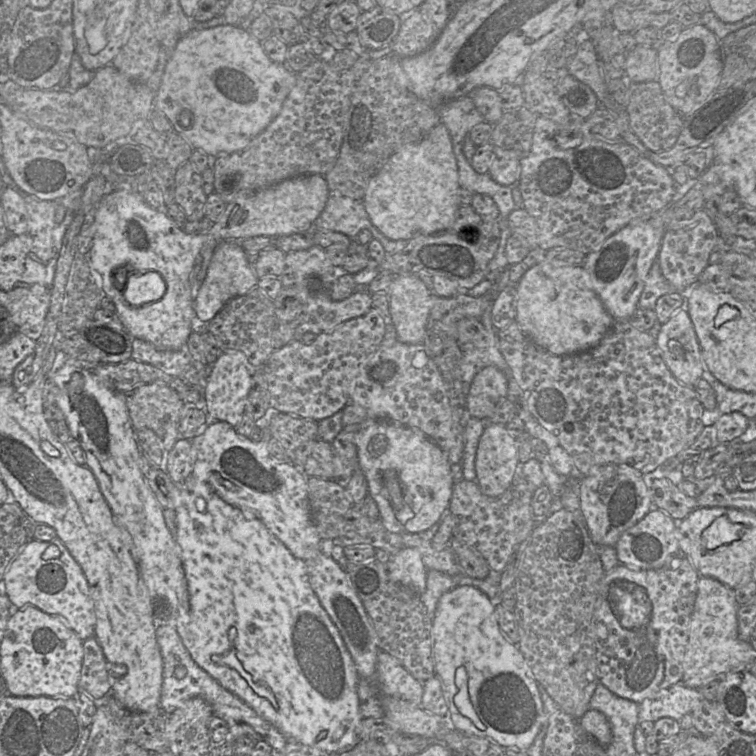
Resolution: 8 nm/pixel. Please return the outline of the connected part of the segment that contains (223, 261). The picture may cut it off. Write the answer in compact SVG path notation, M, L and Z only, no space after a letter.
M219 242L213 252L205 279L193 300L195 315L203 323L213 319L231 299L245 295L257 287L258 278L250 267L247 254L239 242Z

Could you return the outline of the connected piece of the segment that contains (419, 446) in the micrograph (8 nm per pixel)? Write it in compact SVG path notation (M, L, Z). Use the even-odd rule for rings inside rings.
M377 419L374 423L356 433L359 469L364 473L368 485L368 495L371 496L379 509L379 519L389 532L393 533L419 533L431 528L441 517L448 512L454 481L454 466L450 464L442 449L418 428L398 424L389 420Z

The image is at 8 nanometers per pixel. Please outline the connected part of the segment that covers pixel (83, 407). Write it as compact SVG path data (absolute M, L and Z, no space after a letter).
M65 362L61 366L56 369L52 369L52 375L48 378L46 383L46 404L55 404L64 414L66 423L68 425L69 431L73 439L79 441L83 451L85 452L86 458L86 467L90 469L92 474L94 475L99 488L110 507L115 519L117 522L122 525L130 534L132 539L132 544L135 550L136 561L141 572L144 583L148 589L150 596L162 596L169 604L171 608L171 614L174 615L174 619L176 616L176 612L188 612L189 610L189 593L187 588L187 581L185 578L184 570L182 567L182 562L179 554L179 547L175 541L175 536L173 536L166 526L164 516L163 516L163 508L159 504L156 496L154 495L152 489L150 488L147 480L145 479L141 468L140 468L140 456L142 454L141 448L137 441L136 430L133 427L131 419L128 414L128 410L125 403L125 394L116 392L105 386L102 382L100 382L92 373L92 371L83 369L78 367L70 362Z

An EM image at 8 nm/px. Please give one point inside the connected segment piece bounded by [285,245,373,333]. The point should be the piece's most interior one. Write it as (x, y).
(314, 273)

